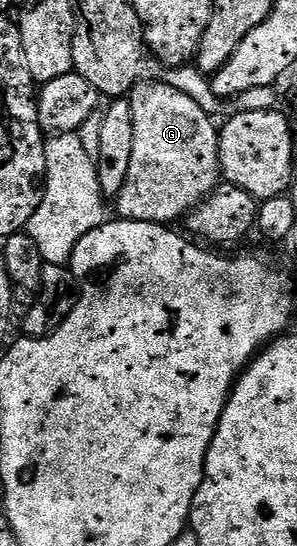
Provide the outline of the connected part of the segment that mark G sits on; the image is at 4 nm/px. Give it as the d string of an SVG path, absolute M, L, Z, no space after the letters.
M140 80L129 94L133 115L133 153L129 155L129 175L125 187L113 205L119 208L118 216L125 221L144 221L154 225L170 226L171 221L186 218L221 183L219 167L219 129L211 117L175 85L163 81Z

